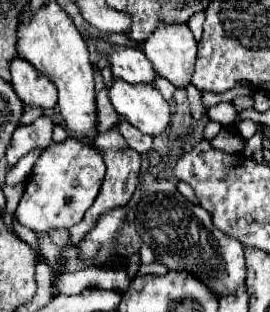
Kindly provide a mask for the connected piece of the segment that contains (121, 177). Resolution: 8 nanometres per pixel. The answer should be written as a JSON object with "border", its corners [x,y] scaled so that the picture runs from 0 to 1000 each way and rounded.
{"border":[[[426,397],[411,417],[396,423],[374,423],[344,442],[344,468],[352,481],[381,500],[389,526],[396,526],[396,558],[389,558],[389,577],[381,577],[381,596],[374,596],[374,615],[367,628],[352,635],[352,654],[337,654],[337,667],[322,673],[322,692],[315,705],[300,705],[278,731],[256,737],[263,750],[263,782],[278,788],[278,769],[300,769],[307,763],[307,744],[322,744],[322,718],[337,718],[337,705],[352,705],[352,692],[367,692],[367,679],[381,679],[381,667],[426,667],[441,654],[470,654],[500,615],[500,596],[507,596],[507,558],[522,545],[522,494],[500,487],[493,474],[478,474],[478,462],[456,449],[448,423],[441,423],[441,404]]]}

